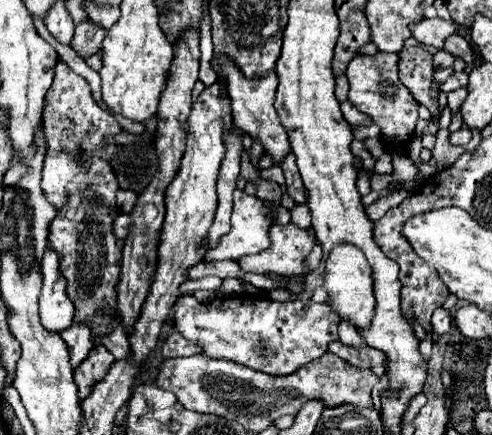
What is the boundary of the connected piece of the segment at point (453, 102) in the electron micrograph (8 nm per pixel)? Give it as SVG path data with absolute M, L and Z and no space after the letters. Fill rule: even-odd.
M455 89L455 91L451 91L451 93L447 95L447 103L449 103L451 111L453 111L457 117L461 117L459 105L461 105L461 101L463 101L465 97L467 97L467 91L465 91L465 89Z

